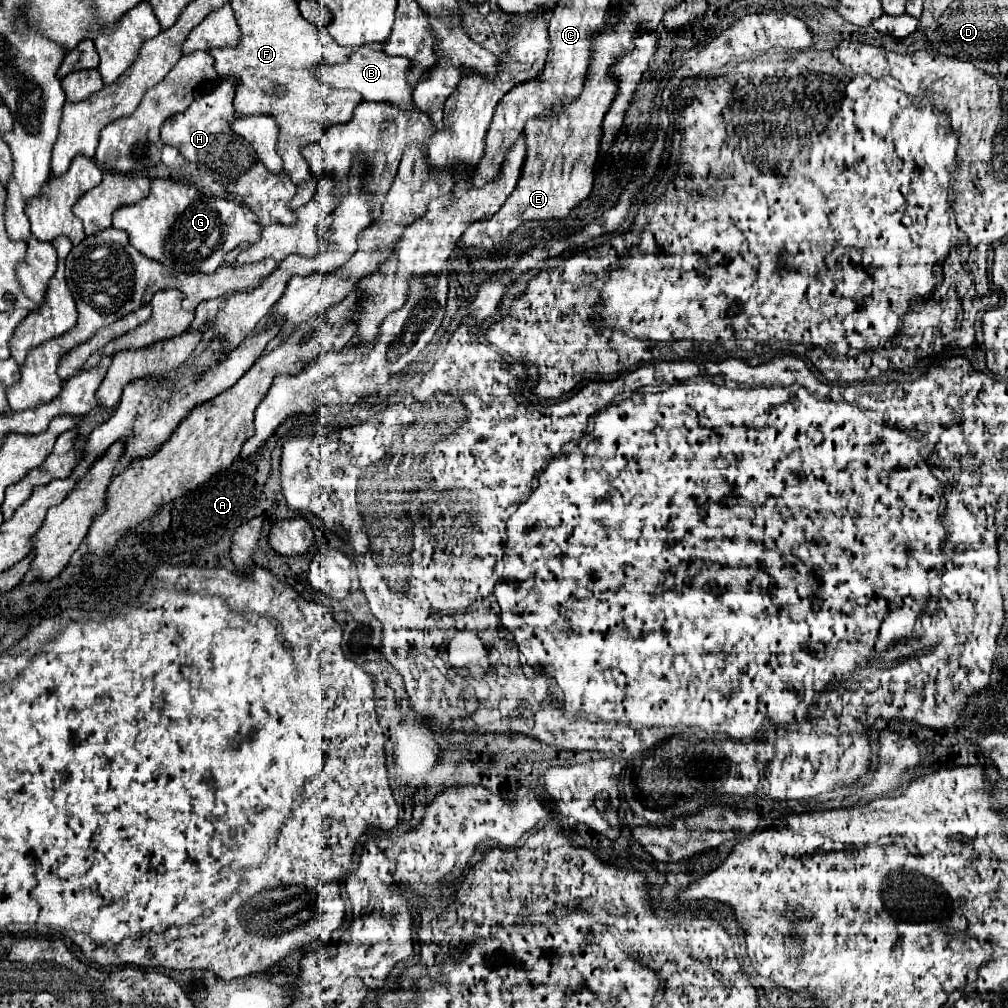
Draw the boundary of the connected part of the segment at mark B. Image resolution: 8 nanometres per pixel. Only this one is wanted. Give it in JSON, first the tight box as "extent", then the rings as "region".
{"extent":[316,46,418,110],"region":[[[360,46],[354,48],[350,62],[338,64],[338,66],[328,66],[322,64],[322,68],[316,70],[318,80],[332,84],[332,88],[352,88],[364,96],[368,102],[384,102],[390,104],[398,110],[418,110],[418,106],[412,100],[412,84],[408,82],[408,74],[412,72],[412,60],[406,58],[392,58],[386,56],[380,50],[374,50],[372,46]]]}

